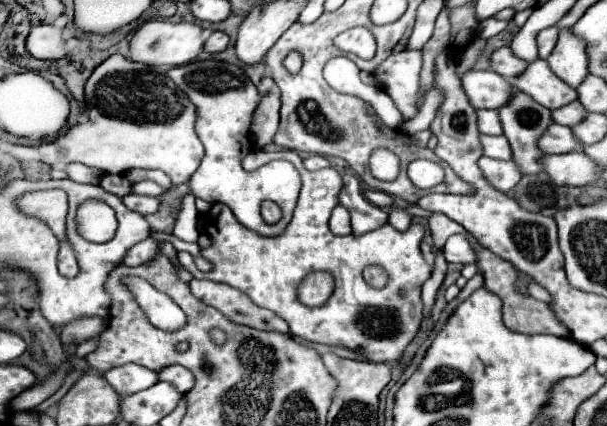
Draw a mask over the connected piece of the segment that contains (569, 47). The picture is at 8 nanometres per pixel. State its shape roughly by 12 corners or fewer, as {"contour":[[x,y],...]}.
{"contour":[[561,31],[549,69],[569,87],[587,77],[585,41]]}

